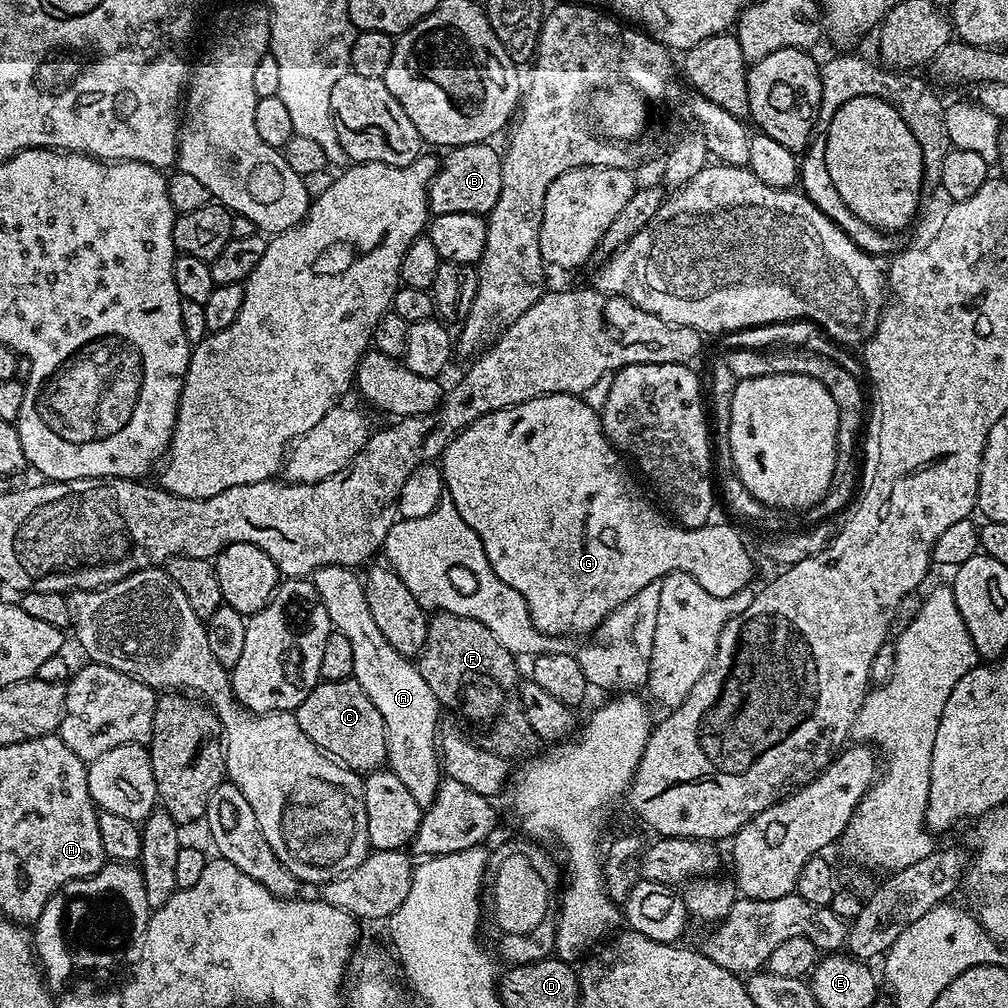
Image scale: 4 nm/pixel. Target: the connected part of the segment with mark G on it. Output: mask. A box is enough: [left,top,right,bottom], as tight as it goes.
[438,394,752,638]

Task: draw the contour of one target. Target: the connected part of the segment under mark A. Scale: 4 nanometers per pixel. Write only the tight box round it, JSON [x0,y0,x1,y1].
[310,564,442,806]

